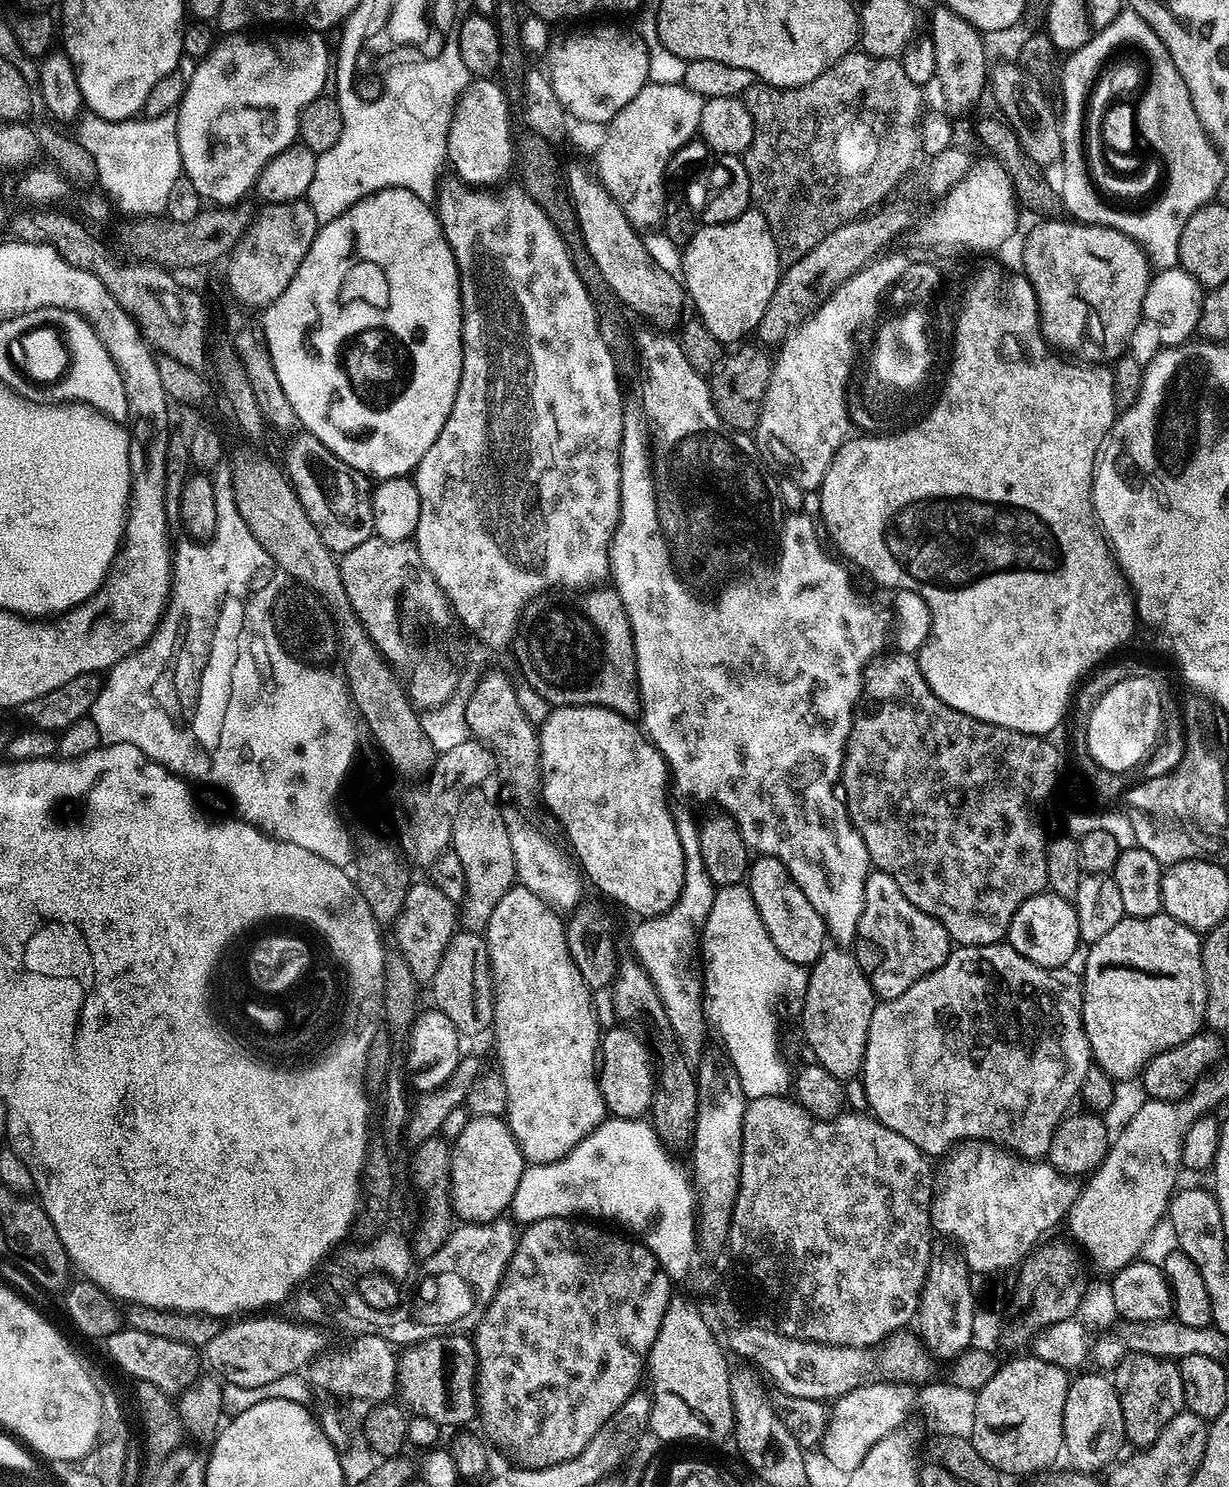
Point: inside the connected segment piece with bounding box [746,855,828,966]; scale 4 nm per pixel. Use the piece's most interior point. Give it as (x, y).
(794, 926)

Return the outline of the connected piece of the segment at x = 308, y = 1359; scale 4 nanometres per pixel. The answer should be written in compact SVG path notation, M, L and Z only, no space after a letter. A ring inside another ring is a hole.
M250 1316L221 1327L220 1332L202 1350L209 1368L227 1383L253 1389L269 1385L278 1378L295 1375L307 1369L326 1351L327 1332L321 1325L292 1318ZM230 1324L230 1325L228 1325Z

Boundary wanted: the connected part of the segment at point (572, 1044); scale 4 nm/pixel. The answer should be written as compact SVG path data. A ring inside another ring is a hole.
M513 886L509 892L502 894L502 902L494 906L494 914L490 914L490 922L486 929L488 953L492 963L492 984L496 987L496 1005L492 1015L491 1031L496 1032L496 1060L500 1063L498 1075L506 1082L508 1128L514 1134L520 1152L528 1164L549 1164L555 1160L563 1160L570 1150L574 1150L574 1146L578 1146L580 1140L583 1140L593 1128L601 1124L606 1116L604 1099L600 1094L598 1081L598 1045L602 1039L602 1030L596 1026L596 1020L592 1014L591 995L593 993L582 978L576 963L572 961L572 955L568 950L570 936L566 931L566 924L564 926L560 920L563 920L561 915L542 898L538 898L538 894L534 894L529 888Z

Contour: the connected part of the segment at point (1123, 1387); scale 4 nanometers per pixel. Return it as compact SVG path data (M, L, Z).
M1129 1351L1114 1369L1114 1383L1122 1406L1122 1422L1127 1443L1136 1444L1132 1446L1137 1449L1149 1448L1158 1438L1158 1434L1162 1434L1166 1422L1170 1422L1170 1418L1174 1418L1179 1412L1185 1411L1180 1369L1171 1359Z

